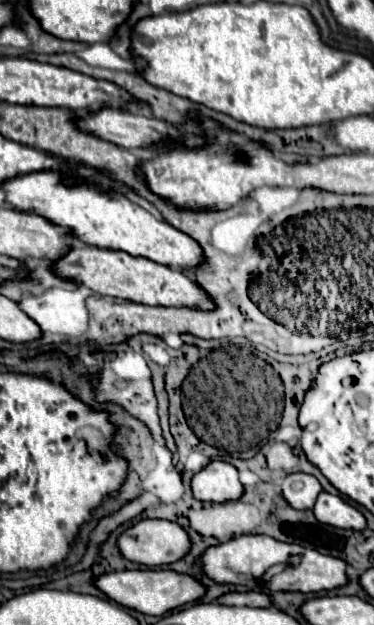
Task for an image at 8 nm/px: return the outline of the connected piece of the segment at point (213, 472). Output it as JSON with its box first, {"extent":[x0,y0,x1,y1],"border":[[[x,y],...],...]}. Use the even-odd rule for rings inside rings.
{"extent":[192,461,244,503],"border":[[[212,461],[192,479],[192,493],[198,501],[226,503],[244,495],[244,485],[238,479],[238,469],[226,461]]]}

